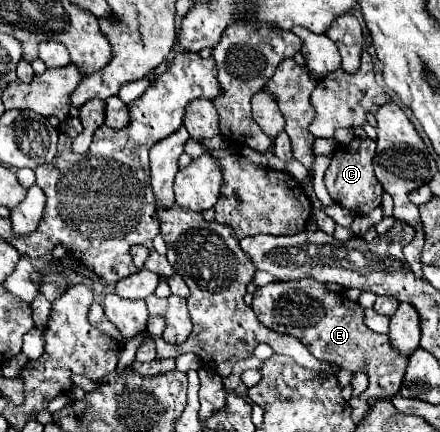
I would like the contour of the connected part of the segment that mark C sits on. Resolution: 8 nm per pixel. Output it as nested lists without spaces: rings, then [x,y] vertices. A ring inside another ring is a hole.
[[[355,136],[349,144],[337,148],[331,166],[325,172],[325,186],[333,202],[355,214],[369,214],[383,202],[383,186],[379,186],[373,174],[373,154],[375,154],[375,140],[365,136]]]

